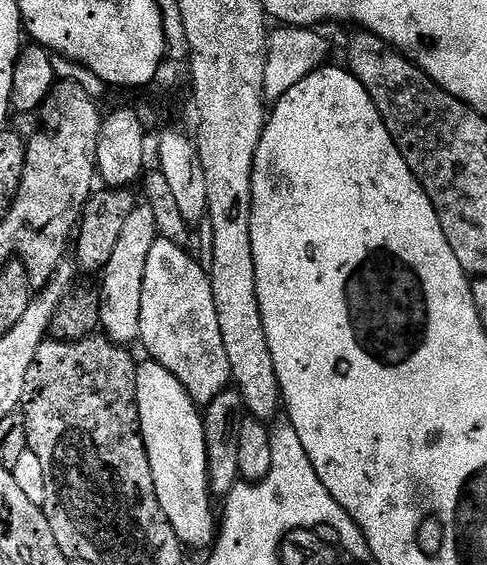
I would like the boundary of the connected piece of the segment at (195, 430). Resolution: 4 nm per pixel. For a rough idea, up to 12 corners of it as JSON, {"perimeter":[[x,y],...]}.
{"perimeter":[[135,368],[161,513],[184,547],[217,538],[200,404]]}

